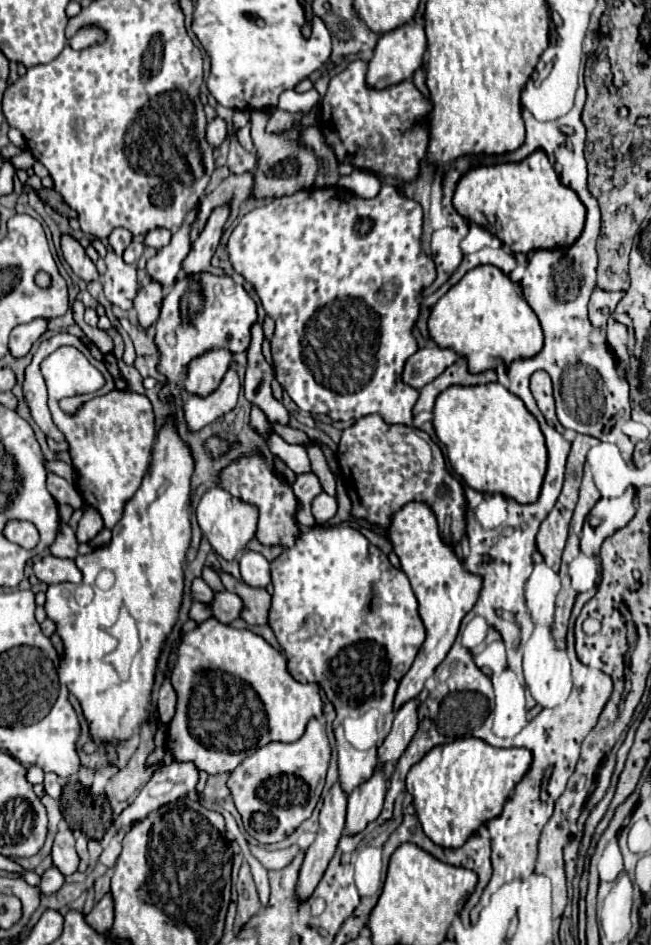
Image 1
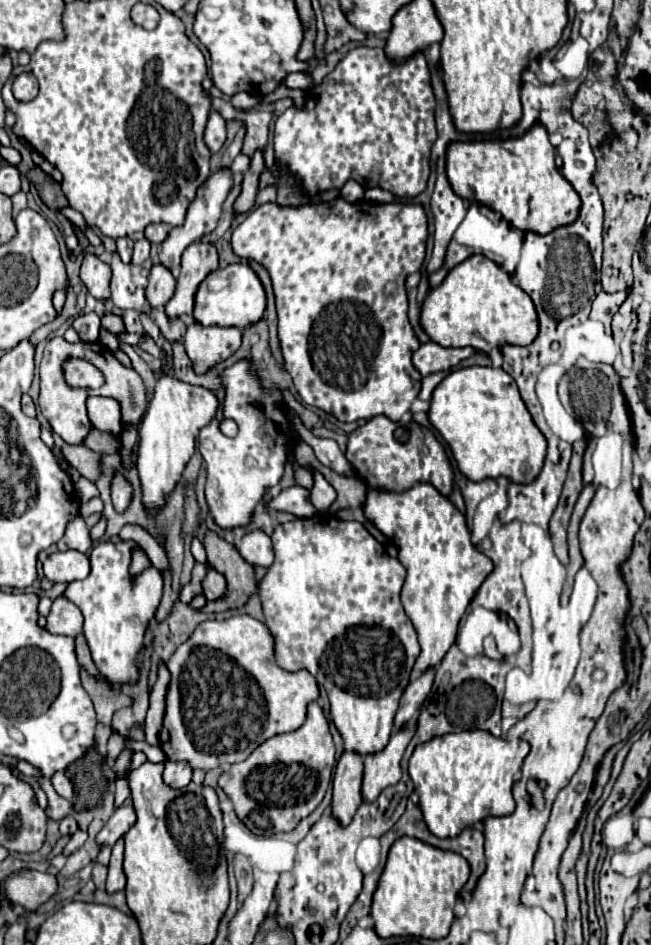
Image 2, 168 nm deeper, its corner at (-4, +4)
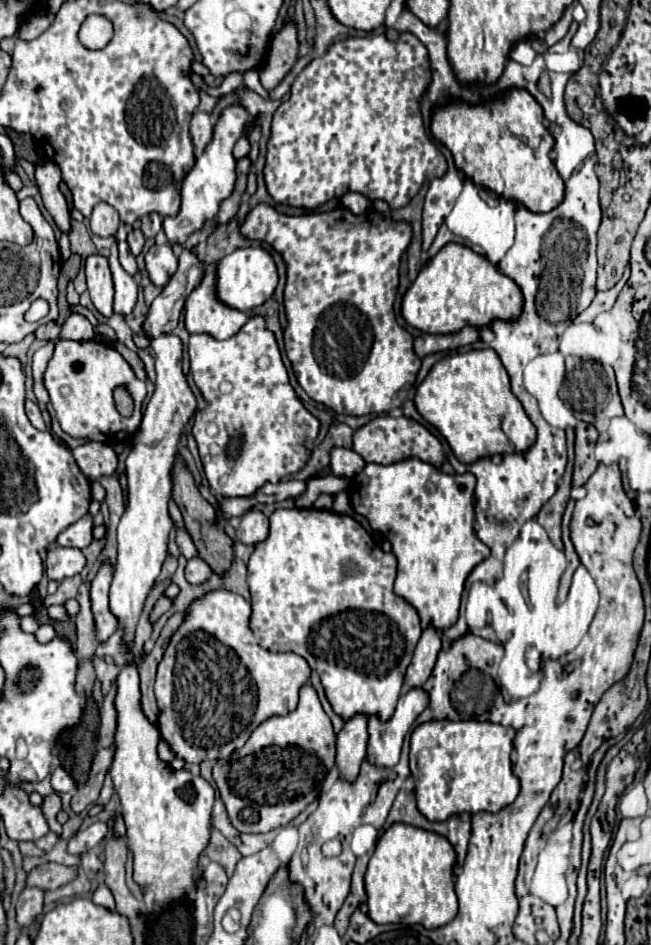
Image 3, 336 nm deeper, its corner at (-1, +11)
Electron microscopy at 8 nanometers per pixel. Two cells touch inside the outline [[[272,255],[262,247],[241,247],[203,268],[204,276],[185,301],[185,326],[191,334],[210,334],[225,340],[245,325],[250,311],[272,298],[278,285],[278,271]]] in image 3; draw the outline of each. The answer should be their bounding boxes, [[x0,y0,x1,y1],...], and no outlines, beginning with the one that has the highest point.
[[216,247,278,311],[185,262,250,340]]

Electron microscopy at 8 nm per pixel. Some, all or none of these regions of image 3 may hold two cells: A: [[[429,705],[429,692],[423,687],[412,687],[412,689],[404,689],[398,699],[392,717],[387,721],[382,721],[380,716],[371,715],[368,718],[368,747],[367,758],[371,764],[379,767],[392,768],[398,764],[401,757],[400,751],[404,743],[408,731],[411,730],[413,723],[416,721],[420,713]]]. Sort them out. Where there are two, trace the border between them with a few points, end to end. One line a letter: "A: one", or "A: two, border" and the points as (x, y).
A: one

